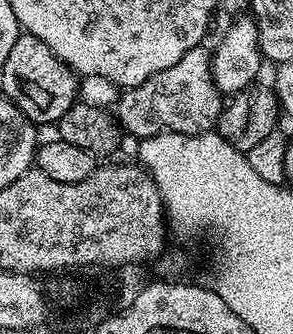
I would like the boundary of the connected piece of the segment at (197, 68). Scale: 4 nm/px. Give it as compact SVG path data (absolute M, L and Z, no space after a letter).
M204 46L191 49L163 73L147 77L137 87L122 90L115 118L126 132L138 140L173 131L176 135L203 135L212 132L223 110L223 96L213 84L213 60Z

